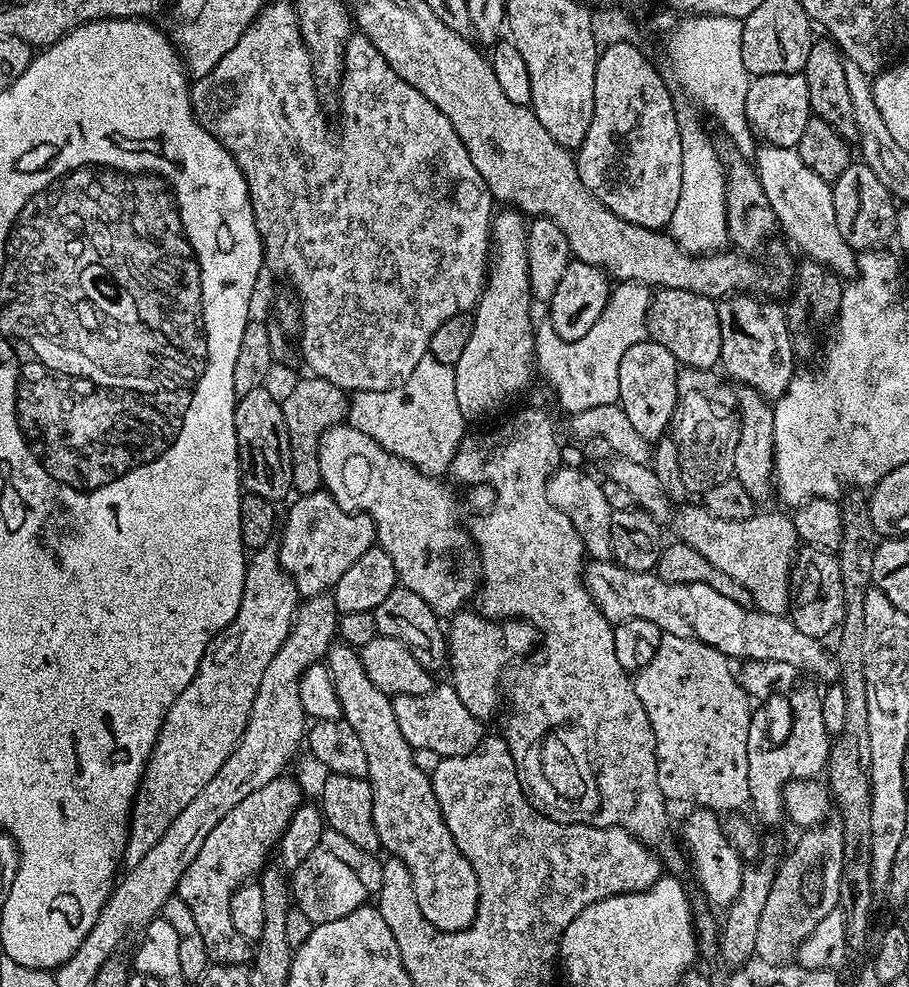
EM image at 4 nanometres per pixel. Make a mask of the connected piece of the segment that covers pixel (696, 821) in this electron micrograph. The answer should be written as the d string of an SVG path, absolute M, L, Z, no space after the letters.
M693 807L692 812L684 820L684 840L687 855L694 867L694 876L700 882L709 905L716 910L726 910L738 898L738 890L742 890L742 874L746 867L735 845L724 833L721 817L711 808Z

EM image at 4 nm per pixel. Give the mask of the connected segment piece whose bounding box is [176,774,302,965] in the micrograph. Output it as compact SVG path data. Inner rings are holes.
M281 774L274 782L266 782L262 790L254 790L254 794L242 798L214 830L210 830L206 842L202 842L202 850L198 850L198 858L186 866L186 874L176 887L176 895L190 906L194 913L194 923L197 924L198 930L202 933L202 943L206 946L206 954L212 964L243 964L247 965L253 958L253 945L238 930L234 930L234 918L230 914L230 898L242 887L243 884L249 883L265 867L264 859L273 851L280 841L280 836L287 828L291 816L298 810L302 803L300 797L300 784L296 780L291 780L288 774Z

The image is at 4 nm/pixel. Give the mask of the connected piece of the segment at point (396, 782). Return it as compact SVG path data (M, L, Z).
M333 643L326 657L326 665L334 690L341 702L342 719L354 726L354 734L362 741L366 749L368 763L367 781L372 786L372 805L374 806L374 830L378 830L380 847L389 857L403 862L406 870L410 870L410 882L414 886L414 898L418 898L418 910L422 910L422 918L443 932L466 930L476 917L478 898L482 895L481 877L470 866L468 859L458 850L454 838L444 821L444 812L438 806L438 798L432 789L432 777L427 771L416 765L417 753L402 738L402 730L398 730L398 718L394 718L392 697L378 690L370 678L366 678L366 670L360 661L360 653L349 644Z

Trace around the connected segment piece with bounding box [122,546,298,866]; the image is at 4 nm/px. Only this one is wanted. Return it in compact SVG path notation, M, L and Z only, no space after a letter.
M272 546L255 549L251 553L244 570L244 589L242 590L242 602L240 603L238 614L234 614L232 621L208 643L208 648L202 654L202 662L194 674L194 678L190 678L190 686L186 686L186 690L182 690L182 694L178 694L178 698L174 698L170 710L166 710L166 718L160 727L156 745L150 754L148 764L144 768L144 776L140 779L140 788L136 791L136 800L132 804L132 822L128 825L128 845L124 848L122 857L125 865L131 866L138 863L146 854L146 850L151 850L154 847L154 842L158 842L158 838L162 838L162 834L166 834L170 822L174 822L174 818L178 818L178 814L182 814L182 810L186 810L188 803L194 802L194 797L198 795L198 790L202 790L202 786L206 786L206 782L210 782L210 778L214 778L214 774L218 774L218 770L222 770L222 762L226 762L226 758L230 758L230 754L236 749L236 744L246 730L248 719L250 718L250 706L254 702L254 694L258 694L258 682L262 682L262 674L266 674L266 666L270 666L270 662L274 662L282 642L286 642L288 631L292 629L292 621L297 607L298 593L292 585L292 580L287 572L280 566L279 551Z

